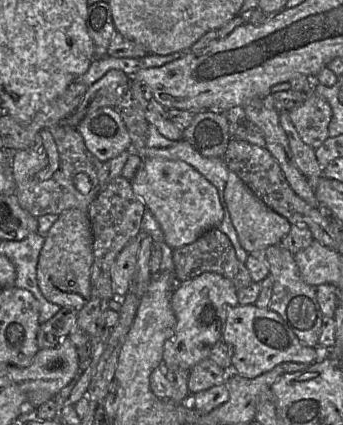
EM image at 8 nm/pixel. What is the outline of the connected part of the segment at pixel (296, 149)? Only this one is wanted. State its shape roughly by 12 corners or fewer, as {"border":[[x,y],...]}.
{"border":[[288,111],[279,120],[297,168],[311,188],[322,176],[315,149],[301,140]]}

